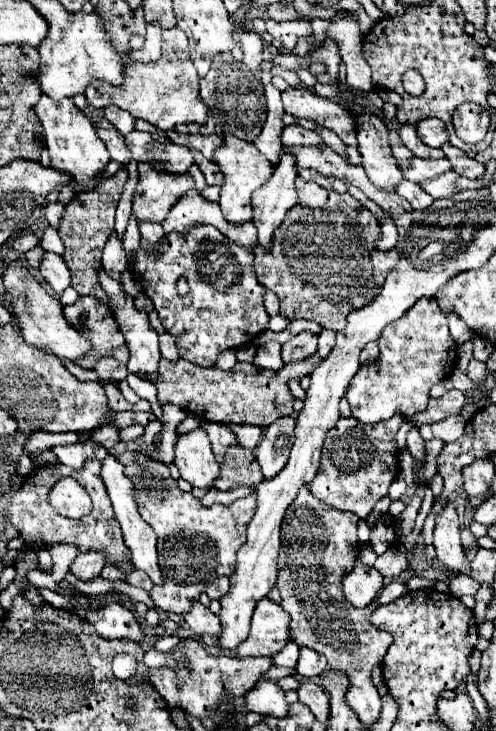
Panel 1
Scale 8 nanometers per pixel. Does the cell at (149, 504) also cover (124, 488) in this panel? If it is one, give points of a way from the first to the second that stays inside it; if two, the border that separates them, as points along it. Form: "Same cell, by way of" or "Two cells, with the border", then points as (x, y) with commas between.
Two cells, with the border (125, 467), (125, 473), (132, 478), (132, 482), (134, 482), (137, 490), (137, 509), (139, 509), (141, 517), (157, 534), (158, 558)

